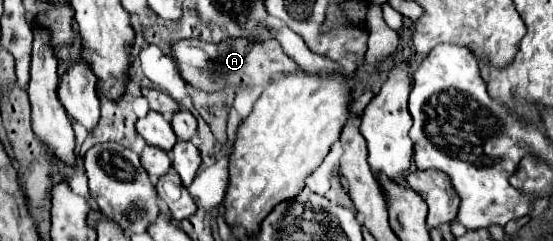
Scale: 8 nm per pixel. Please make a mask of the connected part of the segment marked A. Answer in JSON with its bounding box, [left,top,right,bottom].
[172,39,298,91]

